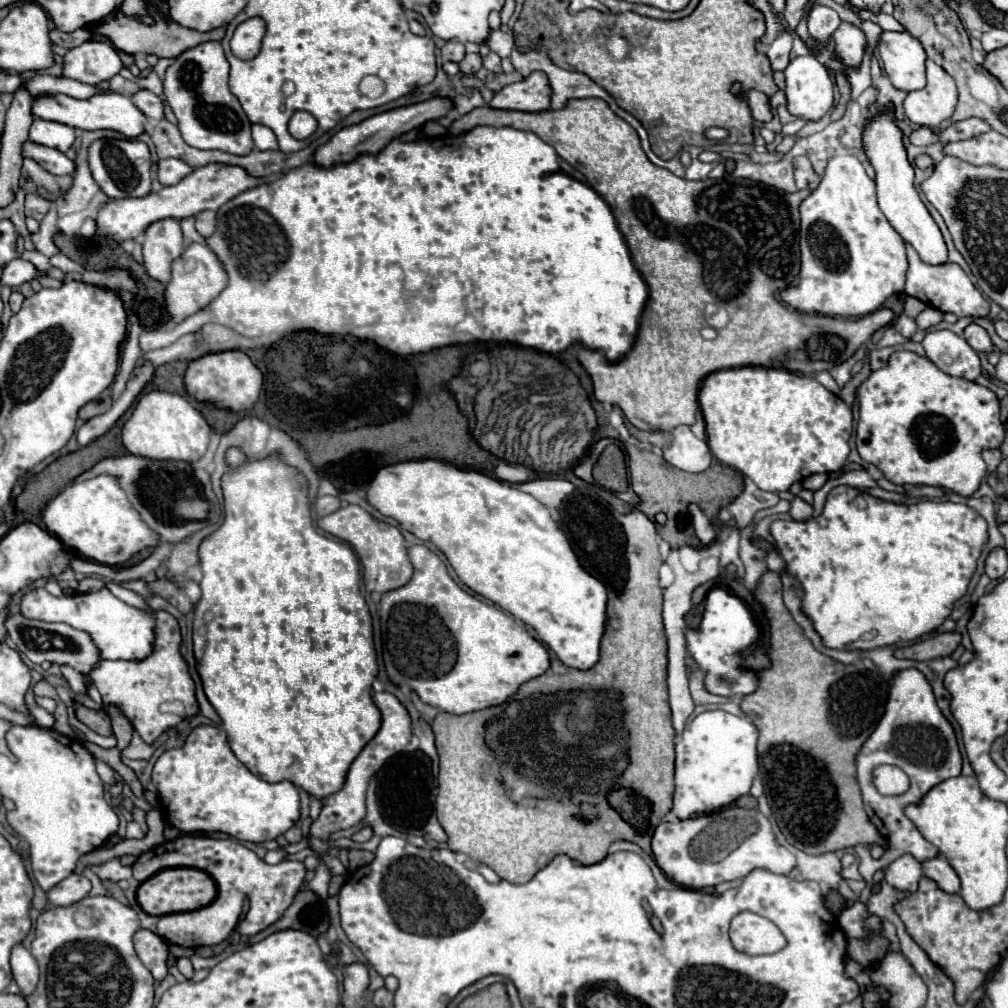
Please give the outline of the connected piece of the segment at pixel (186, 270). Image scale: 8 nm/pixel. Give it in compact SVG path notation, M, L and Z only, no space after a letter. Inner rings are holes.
M192 243L190 247L186 247L184 253L172 263L172 279L166 283L166 291L164 291L166 311L170 317L166 321L166 327L176 327L180 321L184 321L186 317L194 315L204 305L208 305L226 287L226 281L228 277L224 265L206 245Z

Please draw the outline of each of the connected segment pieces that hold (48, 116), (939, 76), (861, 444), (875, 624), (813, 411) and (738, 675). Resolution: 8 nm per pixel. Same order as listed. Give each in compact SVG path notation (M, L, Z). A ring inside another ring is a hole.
M64 93L38 95L32 101L32 117L64 123L74 129L112 129L132 139L144 131L144 125L142 125L144 113L128 97L116 95L116 93L98 93L98 95L92 95L90 99L74 99Z
M926 59L926 75L926 87L906 95L904 113L912 123L938 127L944 119L952 117L958 103L958 91L954 79L932 59Z
M894 351L886 367L872 371L858 389L858 403L858 453L896 485L934 485L970 497L986 477L982 449L1002 447L1006 437L994 391L950 377L912 351Z
M846 485L828 493L818 517L806 521L776 519L770 525L770 535L786 563L786 573L800 583L802 613L812 621L824 647L840 651L870 651L936 631L952 613L954 601L966 593L982 543L988 539L986 521L978 521L978 513L962 503L898 505ZM870 631L876 635L862 639Z
M766 367L724 369L724 371L710 373L710 375L702 381L698 401L700 401L700 407L702 407L704 421L706 421L706 435L708 435L708 445L710 445L710 449L712 449L712 455L714 455L720 463L738 469L744 477L750 477L750 479L752 479L760 489L764 489L764 491L776 491L776 493L788 491L794 481L802 481L802 479L806 479L808 475L840 471L840 469L844 467L844 463L846 463L848 453L850 453L848 439L850 439L850 433L852 433L852 411L846 407L846 403L844 403L839 396L830 393L828 389L824 389L824 385L820 385L820 383L818 383L816 379L812 379L812 377L796 375L796 373L786 371L786 369L766 369Z
M714 587L704 601L704 617L700 631L688 631L688 653L706 671L706 689L716 695L748 695L756 689L756 673L742 669L740 653L758 639L758 627L748 607L724 587Z

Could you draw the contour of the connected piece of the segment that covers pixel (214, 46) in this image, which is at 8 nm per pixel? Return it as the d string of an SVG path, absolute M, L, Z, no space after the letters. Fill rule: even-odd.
M200 43L192 49L180 53L174 63L166 69L164 77L164 95L170 103L182 139L196 149L218 149L236 155L244 155L252 149L252 135L248 121L240 101L228 89L230 63L224 55L220 43Z

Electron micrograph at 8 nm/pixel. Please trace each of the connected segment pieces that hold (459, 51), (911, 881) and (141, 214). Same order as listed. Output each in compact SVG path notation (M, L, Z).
M446 41L446 45L442 47L442 59L446 59L446 61L460 63L464 59L464 55L466 55L466 51L460 41Z
M902 855L894 859L886 869L884 869L884 879L888 885L896 887L902 893L914 893L918 889L918 881L922 877L922 867L920 861L916 861L912 855Z
M208 163L204 167L196 167L188 177L184 177L178 185L162 187L158 193L150 193L140 199L124 199L116 201L110 199L108 205L98 213L98 233L104 235L118 235L120 239L134 239L138 237L150 223L166 217L184 219L190 215L196 215L204 209L218 209L232 197L258 187L260 183L266 183L264 177L250 175L244 167L238 165L222 165L222 163Z

